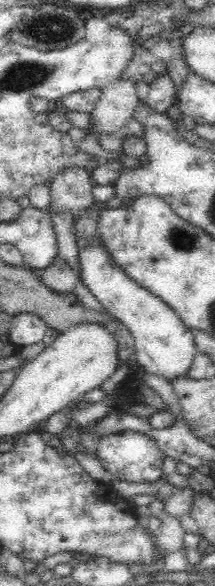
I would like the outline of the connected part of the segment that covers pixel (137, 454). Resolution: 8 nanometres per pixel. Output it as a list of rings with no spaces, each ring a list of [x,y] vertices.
[[[121,430],[96,440],[96,458],[115,478],[128,482],[154,482],[163,475],[165,455],[156,441],[140,431]]]

